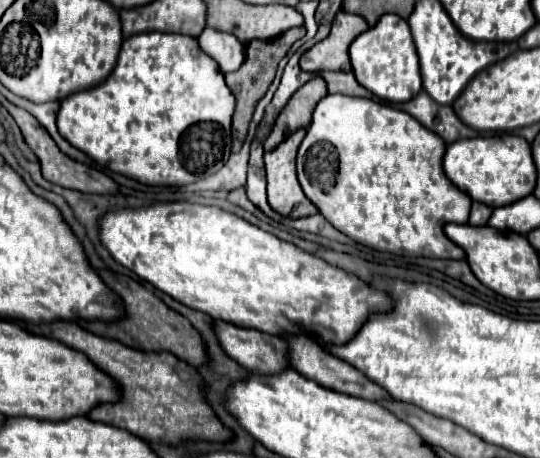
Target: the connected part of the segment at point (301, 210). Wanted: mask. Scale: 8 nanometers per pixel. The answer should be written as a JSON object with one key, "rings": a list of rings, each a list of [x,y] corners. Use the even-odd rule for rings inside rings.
{"rings":[[[305,129],[295,131],[291,137],[287,137],[287,141],[283,141],[279,147],[275,147],[273,151],[265,153],[265,169],[267,169],[267,195],[269,195],[269,205],[283,217],[291,217],[291,219],[299,219],[299,217],[309,217],[309,215],[317,215],[317,207],[305,197],[299,181],[297,181],[297,173],[295,173],[295,157],[297,157],[297,149],[301,145],[305,137]]]}

